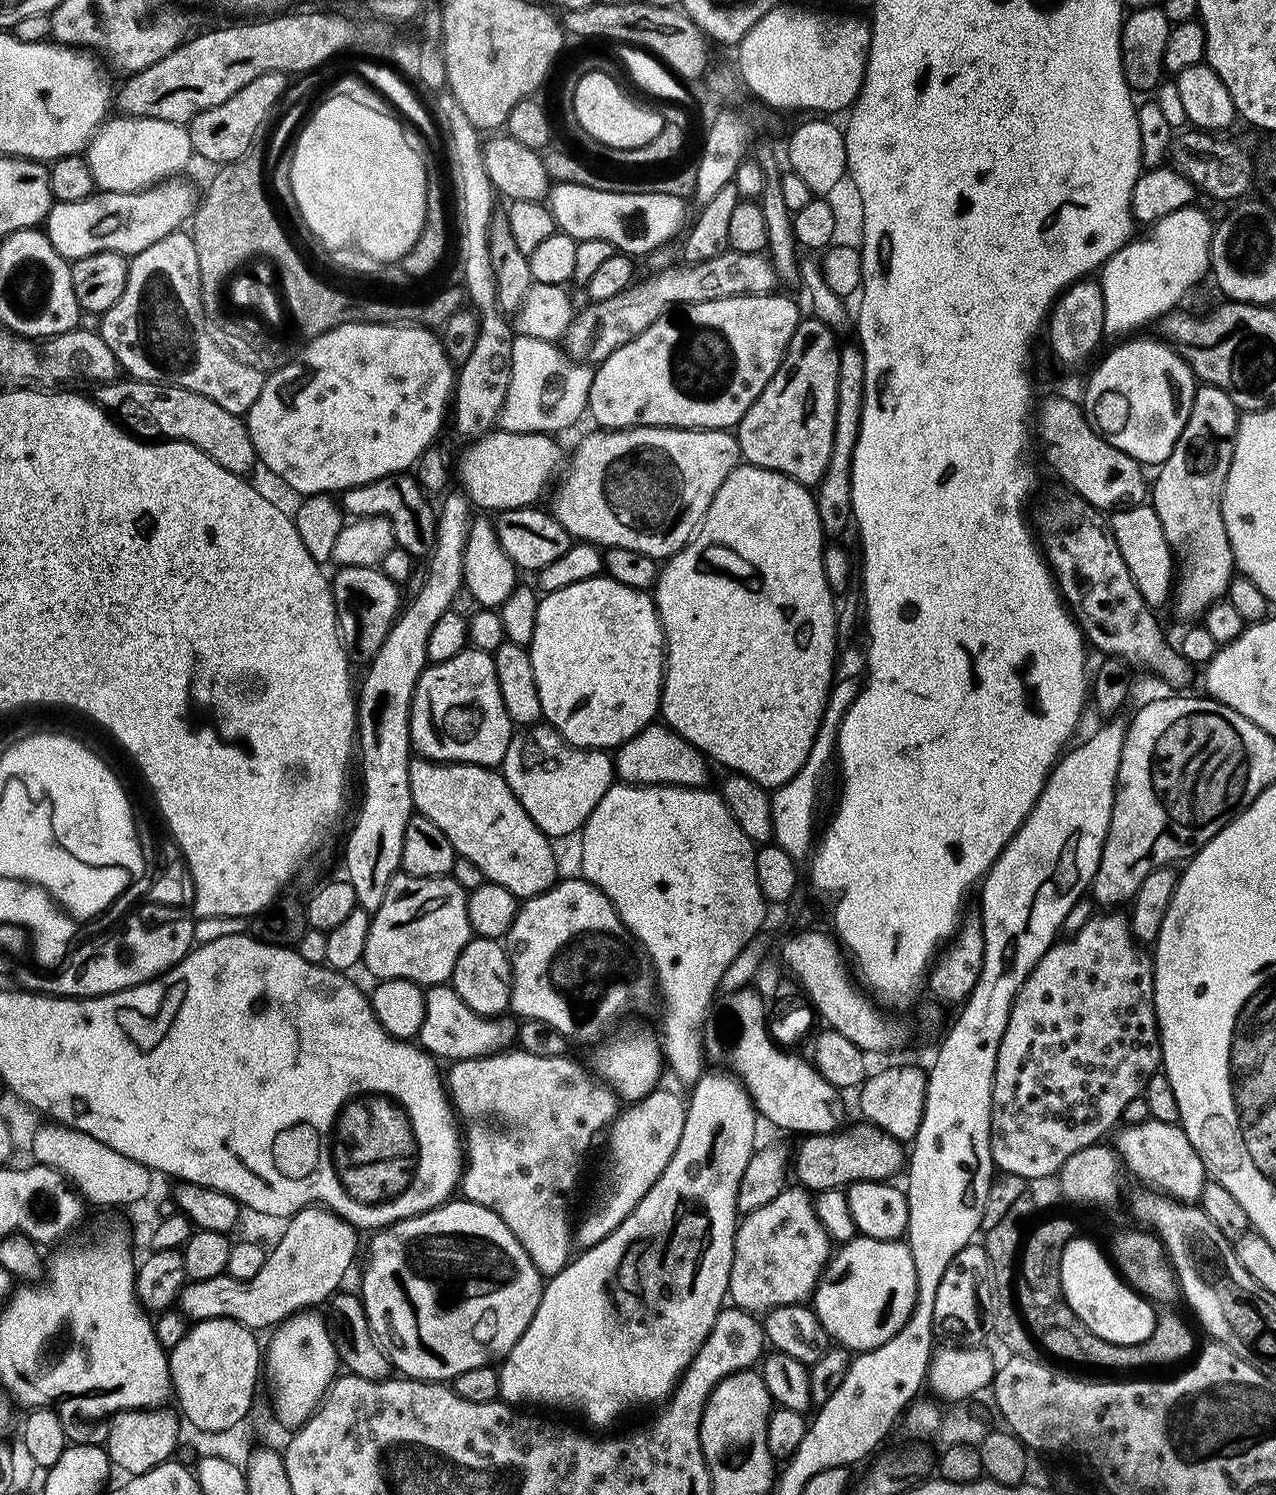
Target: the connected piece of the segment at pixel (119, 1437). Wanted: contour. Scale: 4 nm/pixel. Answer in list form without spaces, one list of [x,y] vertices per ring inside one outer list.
[[[167,1407],[132,1408],[129,1412],[117,1412],[111,1417],[106,1428],[108,1444],[106,1451],[111,1463],[128,1472],[129,1477],[141,1476],[146,1470],[158,1466],[162,1462],[173,1459],[176,1443],[180,1440],[180,1424],[182,1420],[175,1411],[167,1412]]]

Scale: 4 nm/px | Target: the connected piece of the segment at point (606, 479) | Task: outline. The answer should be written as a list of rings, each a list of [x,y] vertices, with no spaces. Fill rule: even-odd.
[[[613,428],[611,430],[592,430],[589,436],[580,440],[580,445],[572,452],[572,461],[568,464],[568,473],[552,500],[550,512],[555,516],[570,536],[580,542],[587,542],[605,549],[625,548],[626,550],[638,550],[641,554],[650,554],[658,562],[663,562],[675,552],[681,552],[696,534],[696,529],[704,520],[706,510],[710,510],[710,502],[714,502],[714,494],[718,494],[718,486],[726,482],[728,475],[741,463],[740,443],[731,431],[719,428]]]

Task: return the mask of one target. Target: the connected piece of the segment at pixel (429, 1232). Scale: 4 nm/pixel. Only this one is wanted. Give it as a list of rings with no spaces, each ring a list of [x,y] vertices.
[[[453,1198],[447,1204],[439,1204],[434,1210],[418,1214],[414,1218],[399,1220],[388,1228],[381,1228],[375,1233],[372,1245],[368,1248],[368,1265],[364,1268],[364,1277],[360,1280],[358,1295],[364,1304],[364,1313],[368,1319],[368,1330],[376,1337],[381,1348],[388,1353],[391,1367],[396,1368],[401,1377],[409,1380],[430,1380],[433,1382],[451,1382],[458,1374],[466,1374],[466,1370],[474,1370],[478,1366],[489,1366],[493,1362],[503,1361],[508,1351],[522,1338],[526,1326],[534,1318],[538,1310],[538,1302],[544,1293],[545,1277],[534,1266],[530,1254],[522,1250],[522,1242],[510,1234],[510,1226],[494,1214],[486,1206],[476,1204],[473,1200]]]

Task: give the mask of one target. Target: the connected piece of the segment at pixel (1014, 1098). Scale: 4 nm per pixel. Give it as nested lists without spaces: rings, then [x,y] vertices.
[[[1127,915],[1096,916],[1086,921],[1069,940],[1057,939],[1018,990],[1010,1010],[1010,1022],[1006,1022],[1006,1034],[1002,1034],[1002,1042],[998,1046],[998,1062],[992,1083],[992,1162],[1001,1173],[1021,1176],[1026,1182],[1055,1177],[1070,1154],[1078,1154],[1078,1150],[1086,1146],[1101,1143],[1104,1135],[1121,1123],[1126,1106],[1143,1093],[1144,1083],[1161,1067],[1160,1032],[1156,1029],[1156,1007],[1152,1001],[1152,961],[1147,951],[1139,952],[1136,947],[1138,941],[1132,935]]]

